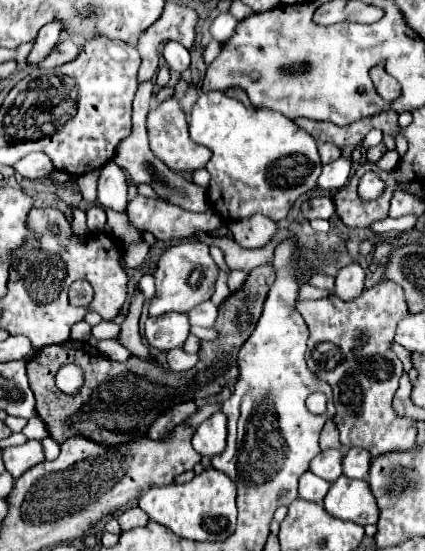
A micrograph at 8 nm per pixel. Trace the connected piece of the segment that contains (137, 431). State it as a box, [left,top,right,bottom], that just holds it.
[28,265,274,447]

